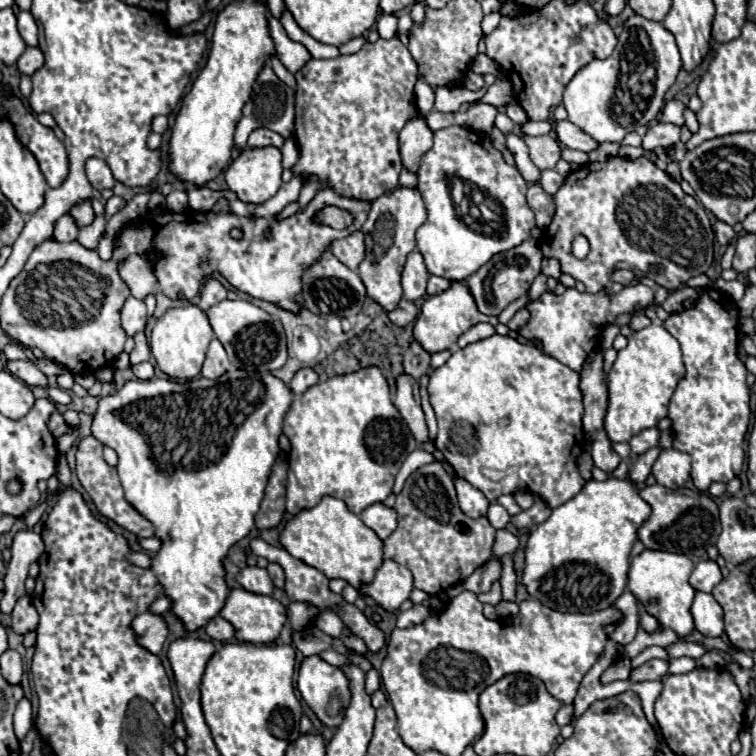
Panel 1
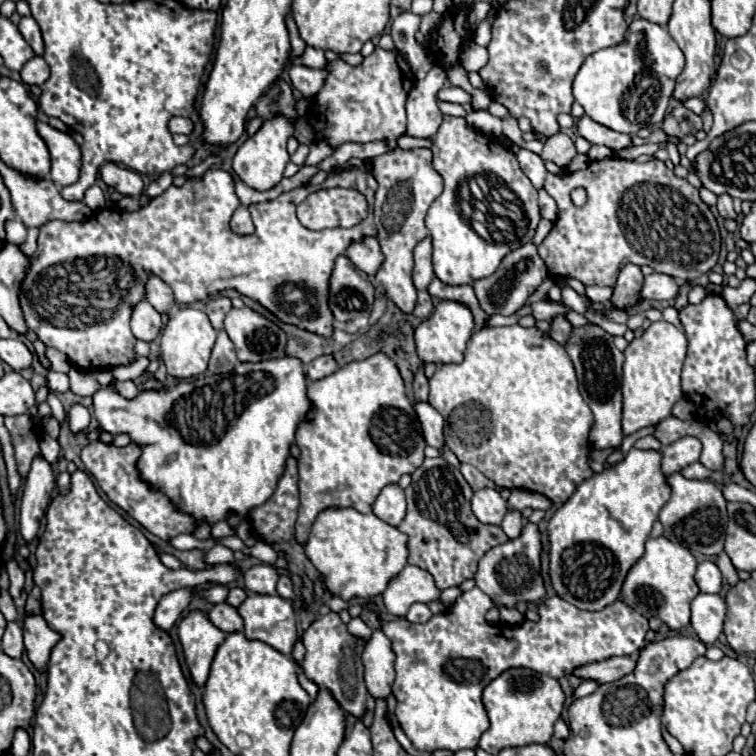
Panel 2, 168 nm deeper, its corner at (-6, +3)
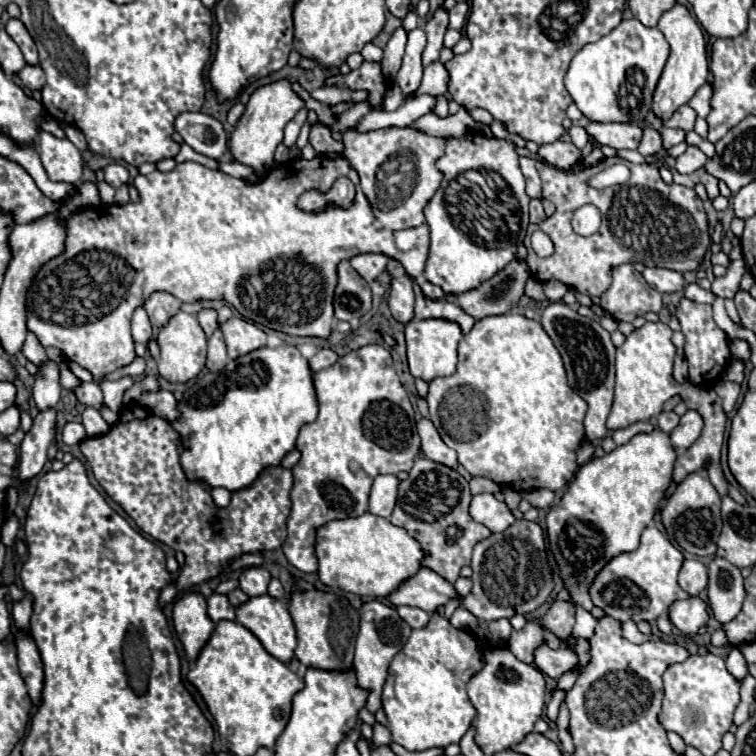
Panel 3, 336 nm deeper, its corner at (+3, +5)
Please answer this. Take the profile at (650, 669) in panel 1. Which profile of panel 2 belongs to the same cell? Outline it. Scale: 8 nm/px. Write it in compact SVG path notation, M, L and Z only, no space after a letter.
M610 657L604 661L594 661L580 665L572 671L572 675L580 679L592 679L596 683L610 683L614 679L620 679L622 675L630 673L634 669L634 657Z

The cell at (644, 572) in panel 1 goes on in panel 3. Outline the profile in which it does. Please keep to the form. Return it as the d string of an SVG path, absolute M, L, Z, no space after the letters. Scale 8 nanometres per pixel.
M647 527L641 535L639 549L621 553L611 559L591 585L591 599L609 617L617 621L655 621L659 615L669 615L673 601L689 595L677 585L677 573L683 565L683 553L661 535L659 529Z

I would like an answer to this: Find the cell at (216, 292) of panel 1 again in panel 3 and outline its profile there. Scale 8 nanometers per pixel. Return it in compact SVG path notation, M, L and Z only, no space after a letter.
M201 309L197 313L197 321L203 327L203 331L205 331L207 337L219 327L219 323L217 323L217 311L215 309Z

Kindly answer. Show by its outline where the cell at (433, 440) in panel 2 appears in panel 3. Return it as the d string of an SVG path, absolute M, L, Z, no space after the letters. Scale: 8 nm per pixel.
M421 417L419 423L417 423L417 431L419 431L419 437L421 437L421 451L427 459L443 463L451 469L457 467L457 453L443 443L443 439L439 437L431 419Z

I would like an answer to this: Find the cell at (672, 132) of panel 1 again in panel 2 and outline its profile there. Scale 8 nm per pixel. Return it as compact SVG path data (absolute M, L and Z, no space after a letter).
M678 105L670 115L666 115L662 129L674 137L686 137L702 129L702 119L684 105Z

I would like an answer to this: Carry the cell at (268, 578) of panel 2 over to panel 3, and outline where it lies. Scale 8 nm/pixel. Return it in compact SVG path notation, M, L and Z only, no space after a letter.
M249 567L241 573L239 577L239 587L249 595L249 597L255 597L255 595L265 595L267 593L267 585L271 581L271 575L269 571L261 569L261 567Z

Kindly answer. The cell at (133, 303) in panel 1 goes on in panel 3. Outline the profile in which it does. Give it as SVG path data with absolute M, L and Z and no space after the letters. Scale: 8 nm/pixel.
M137 307L135 313L133 313L133 319L131 319L131 333L133 333L133 339L135 343L143 343L147 345L151 335L153 335L153 329L151 329L151 321L147 317L147 311L143 307Z

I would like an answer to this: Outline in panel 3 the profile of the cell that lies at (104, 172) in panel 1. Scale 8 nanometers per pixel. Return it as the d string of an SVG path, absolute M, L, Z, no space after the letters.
M119 163L107 165L107 167L103 169L103 173L105 173L105 181L107 181L111 187L121 187L121 185L125 185L125 183L129 181L129 171L127 171L123 165L119 165Z

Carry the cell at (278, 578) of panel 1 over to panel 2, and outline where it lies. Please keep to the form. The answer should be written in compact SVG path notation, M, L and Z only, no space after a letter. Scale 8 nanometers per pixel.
M280 577L276 591L278 591L278 595L284 597L284 599L294 599L294 589L292 589L290 577Z

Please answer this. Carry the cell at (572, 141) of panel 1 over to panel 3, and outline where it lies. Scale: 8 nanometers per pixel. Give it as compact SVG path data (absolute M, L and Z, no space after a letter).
M589 123L585 127L587 135L599 145L609 145L613 149L637 149L641 139L641 127L635 123Z

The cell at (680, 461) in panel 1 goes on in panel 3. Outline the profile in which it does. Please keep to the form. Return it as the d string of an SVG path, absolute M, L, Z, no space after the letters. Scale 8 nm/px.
M687 411L683 417L681 417L681 423L671 431L669 439L671 439L671 447L675 451L681 451L681 449L689 449L689 445L693 445L693 441L701 435L701 429L703 429L703 421L701 421L701 415L697 411Z

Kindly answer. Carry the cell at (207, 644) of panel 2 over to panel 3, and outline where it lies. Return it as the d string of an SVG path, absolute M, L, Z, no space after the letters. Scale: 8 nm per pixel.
M187 593L177 599L173 605L173 627L183 643L187 659L195 661L215 627L207 615L205 597L199 593Z

